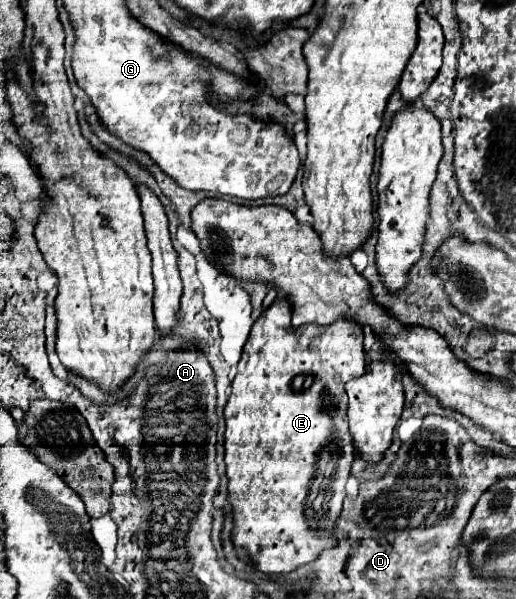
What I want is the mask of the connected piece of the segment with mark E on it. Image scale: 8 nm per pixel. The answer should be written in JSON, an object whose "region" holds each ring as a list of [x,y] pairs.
{"region":[[[280,295],[268,309],[264,309],[262,315],[252,325],[250,337],[238,361],[236,377],[232,381],[232,393],[224,409],[224,417],[226,417],[226,459],[224,461],[226,461],[228,491],[230,491],[228,501],[234,511],[234,533],[232,533],[234,547],[240,559],[250,557],[256,563],[256,567],[268,575],[294,571],[314,561],[320,551],[336,545],[336,539],[332,537],[332,529],[342,511],[342,501],[346,497],[344,485],[350,475],[350,465],[354,461],[354,439],[350,437],[350,431],[346,425],[348,397],[344,393],[344,385],[346,381],[356,379],[366,371],[362,341],[364,341],[364,331],[362,331],[362,325],[358,325],[356,321],[334,321],[332,325],[302,325],[302,329],[294,329],[290,323],[290,301],[286,301],[286,295]]]}

